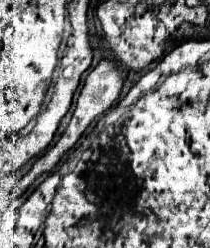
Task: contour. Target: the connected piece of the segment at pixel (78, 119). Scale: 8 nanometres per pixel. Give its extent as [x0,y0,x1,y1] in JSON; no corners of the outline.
[17,59,123,193]

